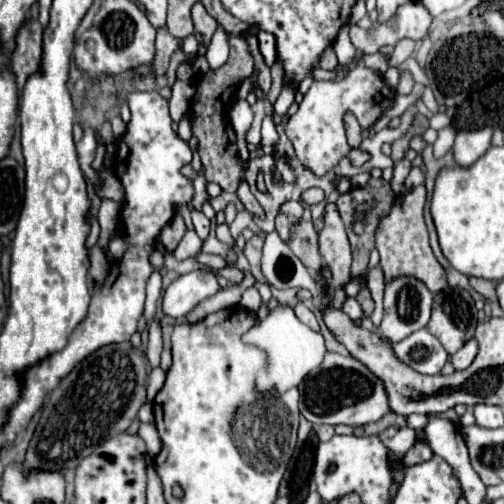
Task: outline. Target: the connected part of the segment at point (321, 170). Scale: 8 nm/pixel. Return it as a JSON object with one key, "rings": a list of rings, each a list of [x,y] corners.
{"rings":[[[360,66],[350,70],[346,78],[342,80],[314,80],[310,90],[304,94],[304,100],[300,102],[300,108],[290,120],[286,122],[286,136],[294,146],[296,158],[310,168],[317,176],[324,176],[330,172],[350,150],[346,142],[346,132],[344,132],[344,122],[342,116],[344,112],[354,112],[358,122],[360,122]]]}

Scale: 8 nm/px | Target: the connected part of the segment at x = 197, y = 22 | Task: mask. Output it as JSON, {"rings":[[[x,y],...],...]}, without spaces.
{"rings":[[[200,2],[192,6],[192,20],[194,20],[194,34],[196,34],[198,42],[202,42],[202,44],[208,46],[212,34],[218,28],[218,22],[206,12],[206,8]]]}

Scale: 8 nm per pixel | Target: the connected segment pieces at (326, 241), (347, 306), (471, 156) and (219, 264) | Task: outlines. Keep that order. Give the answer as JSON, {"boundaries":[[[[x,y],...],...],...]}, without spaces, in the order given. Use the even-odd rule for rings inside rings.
{"boundaries":[[[[328,202],[324,208],[324,228],[318,234],[318,246],[324,264],[332,272],[330,276],[332,286],[340,288],[346,282],[350,282],[350,264],[352,264],[350,242],[342,218],[338,214],[338,208],[332,202]]],[[[348,297],[343,303],[342,310],[353,320],[364,318],[363,310],[355,298]]],[[[490,126],[476,130],[457,131],[456,142],[454,142],[456,164],[458,166],[474,164],[490,148],[490,142],[492,142],[492,128]]],[[[201,251],[196,255],[196,260],[209,268],[219,270],[226,266],[225,260],[217,255],[204,254]]]]}

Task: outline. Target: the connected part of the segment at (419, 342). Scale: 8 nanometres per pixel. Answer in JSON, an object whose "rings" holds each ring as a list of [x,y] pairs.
{"rings":[[[426,328],[416,330],[400,344],[392,344],[392,348],[396,356],[400,356],[400,360],[404,360],[420,374],[438,374],[448,360],[448,352],[440,344],[440,340]]]}

